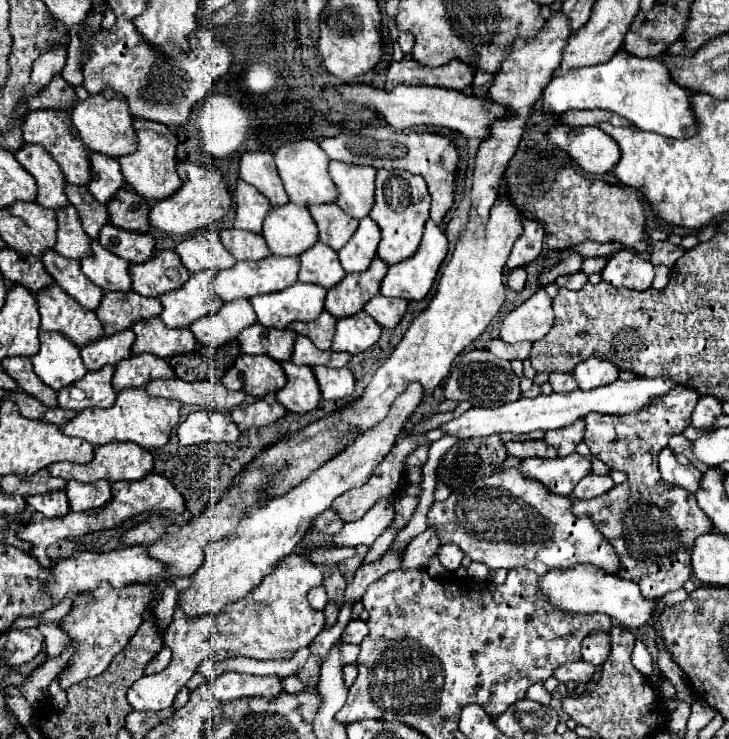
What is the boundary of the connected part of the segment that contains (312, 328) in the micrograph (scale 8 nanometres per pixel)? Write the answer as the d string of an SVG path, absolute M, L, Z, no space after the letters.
M323 311L319 315L319 319L311 321L311 323L303 323L303 321L297 321L293 325L289 325L291 331L299 333L299 335L305 335L309 337L317 349L321 351L329 351L331 349L331 341L333 341L333 335L335 335L335 325L337 325L337 317L333 317L331 313Z

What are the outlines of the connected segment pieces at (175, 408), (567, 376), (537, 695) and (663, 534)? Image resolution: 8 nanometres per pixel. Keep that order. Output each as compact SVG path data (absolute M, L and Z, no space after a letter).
M125 389L117 395L117 401L109 409L83 409L75 419L71 419L63 431L69 437L85 439L95 447L107 445L113 441L135 443L143 449L157 449L165 445L171 437L171 429L179 423L181 403L175 399L151 397L145 389Z
M549 373L549 383L557 393L569 393L577 389L577 381L573 381L571 373Z
M535 683L535 685L531 685L529 691L527 691L527 699L533 699L533 701L537 701L537 703L541 703L541 705L549 705L551 693L549 693L541 683Z
M677 385L677 389L671 389L665 397L657 397L641 413L629 413L629 417L589 413L585 417L585 443L591 455L627 473L627 481L615 485L599 499L573 503L573 513L593 519L621 557L621 571L617 575L637 583L643 597L663 597L683 587L691 577L693 541L713 527L709 517L699 509L695 495L685 493L683 487L665 483L657 467L657 455L667 447L669 437L683 433L691 425L691 411L697 399L695 389Z

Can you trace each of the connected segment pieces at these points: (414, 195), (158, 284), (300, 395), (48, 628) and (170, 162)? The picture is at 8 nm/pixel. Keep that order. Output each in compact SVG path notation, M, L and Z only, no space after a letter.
M379 171L377 175L377 191L375 191L375 205L369 215L381 227L381 243L377 249L377 257L387 265L401 263L415 255L419 249L425 221L429 219L429 193L427 185L419 175L411 175L407 171L391 173Z
M175 251L155 253L147 263L131 265L133 291L143 297L161 297L179 289L189 273Z
M281 363L287 373L287 385L277 391L277 401L291 413L309 413L319 405L321 393L313 369L305 365Z
M37 625L37 629L43 633L45 643L47 643L47 655L49 657L57 657L61 655L61 647L65 645L67 637L61 635L61 631L57 629L57 625Z
M135 119L133 127L137 131L137 151L133 155L119 159L121 173L127 181L127 185L135 193L145 197L147 201L163 201L163 197L171 197L183 185L175 171L177 135L167 125L161 125L157 121L147 121L147 119Z

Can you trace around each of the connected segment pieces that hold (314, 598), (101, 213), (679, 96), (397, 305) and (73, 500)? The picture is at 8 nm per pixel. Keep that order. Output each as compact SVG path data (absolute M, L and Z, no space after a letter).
M319 585L319 587L315 587L315 589L309 591L309 605L313 609L319 609L319 611L325 609L325 605L327 605L327 593L325 593L323 585Z
M67 183L65 193L67 193L71 205L77 209L85 233L87 233L89 237L97 239L101 227L109 223L107 207L105 207L103 203L99 203L99 201L87 191L87 187L79 187L79 185Z
M617 51L611 61L573 69L565 75L553 77L543 91L543 105L551 113L565 113L569 109L605 109L613 111L643 131L659 133L663 137L685 139L697 133L697 119L691 107L691 93L673 81L671 69L659 59L641 59L627 51Z
M383 295L373 297L365 305L365 313L369 317L373 317L381 327L387 327L387 329L397 327L397 323L405 315L405 309L407 309L405 299L389 299L389 297L383 297Z
M69 481L65 493L69 499L69 509L73 513L81 513L81 511L103 507L111 499L111 483L109 481L97 481L97 483Z

